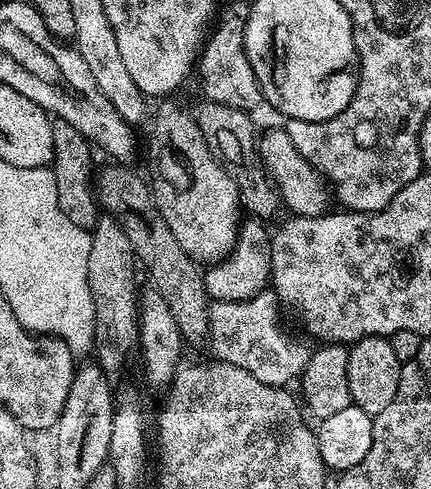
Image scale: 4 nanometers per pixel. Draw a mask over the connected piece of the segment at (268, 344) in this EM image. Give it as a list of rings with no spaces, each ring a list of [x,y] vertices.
[[[265,289],[245,301],[212,302],[207,312],[207,334],[211,351],[220,363],[237,365],[253,373],[265,385],[287,387],[290,379],[298,380],[309,361],[312,348],[299,339],[290,339],[279,320],[281,304],[274,290]]]

